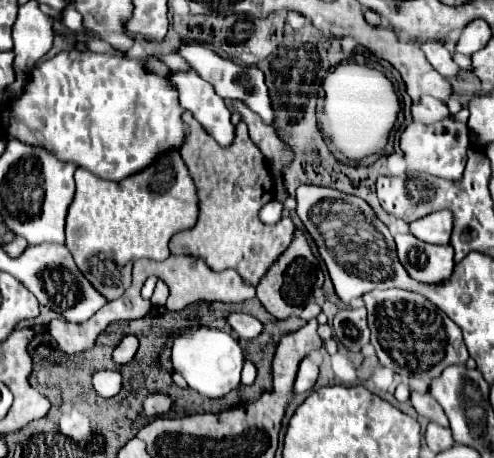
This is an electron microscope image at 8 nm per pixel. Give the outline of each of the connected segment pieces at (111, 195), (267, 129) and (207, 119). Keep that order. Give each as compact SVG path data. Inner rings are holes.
M179 150L165 152L153 164L119 182L101 180L85 168L75 172L75 198L67 214L67 240L79 270L107 296L119 298L131 286L131 268L139 258L165 260L171 236L197 222L197 186Z
M230 100L228 102L230 111L238 111L241 114L241 120L247 122L249 126L249 136L251 140L259 146L259 150L265 154L269 166L283 178L283 168L291 162L293 154L289 152L289 148L283 144L283 140L279 140L279 136L275 134L275 130L267 124L263 124L259 120L259 116L255 116L255 112L247 110L247 106L240 100Z
M173 70L169 80L179 92L179 104L183 110L189 110L193 118L223 146L231 144L235 136L235 126L231 124L231 114L225 106L225 100L215 96L211 84L207 84L197 72L179 72Z

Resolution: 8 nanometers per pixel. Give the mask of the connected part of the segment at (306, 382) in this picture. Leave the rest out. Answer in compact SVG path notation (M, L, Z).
M305 358L299 366L299 374L295 380L295 394L311 390L317 382L317 376L319 376L319 366L311 358Z

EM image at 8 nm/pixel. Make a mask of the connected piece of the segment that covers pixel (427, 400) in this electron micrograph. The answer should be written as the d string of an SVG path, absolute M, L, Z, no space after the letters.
M413 390L413 392L411 392L411 404L413 404L413 408L417 410L419 416L425 416L427 420L437 422L437 424L441 424L441 426L449 426L443 408L437 404L437 400L435 400L433 396L429 396L429 394L419 394L419 392Z

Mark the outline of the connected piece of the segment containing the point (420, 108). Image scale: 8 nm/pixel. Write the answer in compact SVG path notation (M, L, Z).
M423 96L418 103L412 103L411 114L413 120L423 123L433 123L450 116L445 103L431 96Z

